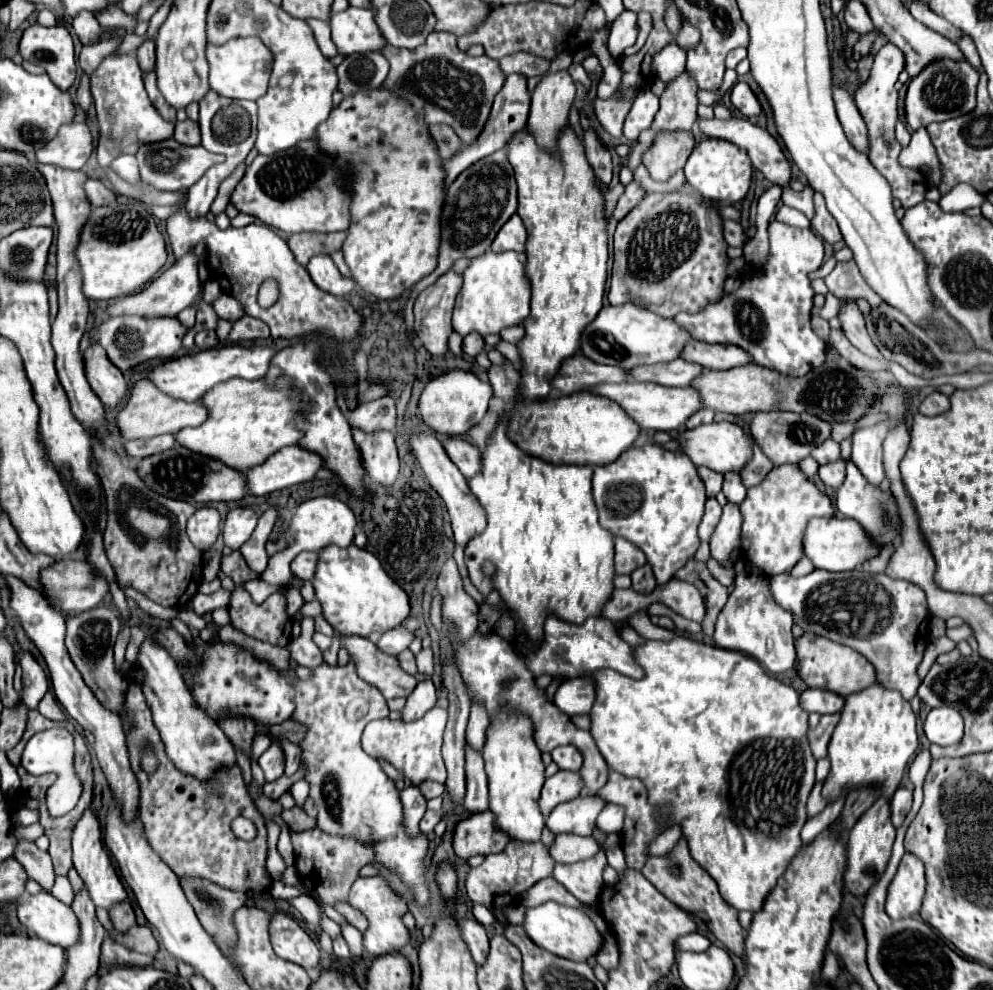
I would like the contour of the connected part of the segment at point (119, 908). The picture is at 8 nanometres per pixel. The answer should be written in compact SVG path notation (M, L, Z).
M121 902L121 904L113 906L109 910L109 916L119 932L127 932L131 926L135 926L135 914L133 914L133 908L129 902Z

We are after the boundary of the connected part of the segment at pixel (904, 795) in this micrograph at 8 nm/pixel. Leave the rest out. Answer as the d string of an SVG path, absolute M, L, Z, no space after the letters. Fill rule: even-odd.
M899 788L891 800L891 822L893 826L901 826L901 822L905 820L909 808L911 808L911 800L913 794L909 788Z

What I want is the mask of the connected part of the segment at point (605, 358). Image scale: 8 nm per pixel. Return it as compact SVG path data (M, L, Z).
M633 304L623 306L605 306L595 322L591 322L581 336L581 352L599 364L619 366L623 370L631 370L643 364L659 364L671 362L681 356L681 350L689 342L687 330L675 324L673 318L659 318L649 310L641 310Z

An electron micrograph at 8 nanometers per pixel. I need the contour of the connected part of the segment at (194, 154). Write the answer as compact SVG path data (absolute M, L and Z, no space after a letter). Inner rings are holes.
M173 138L153 142L153 144L141 144L135 156L139 162L141 180L153 184L159 190L185 190L185 188L193 186L205 174L207 168L221 162L219 154L207 152L203 146L183 146L183 144L175 142Z

